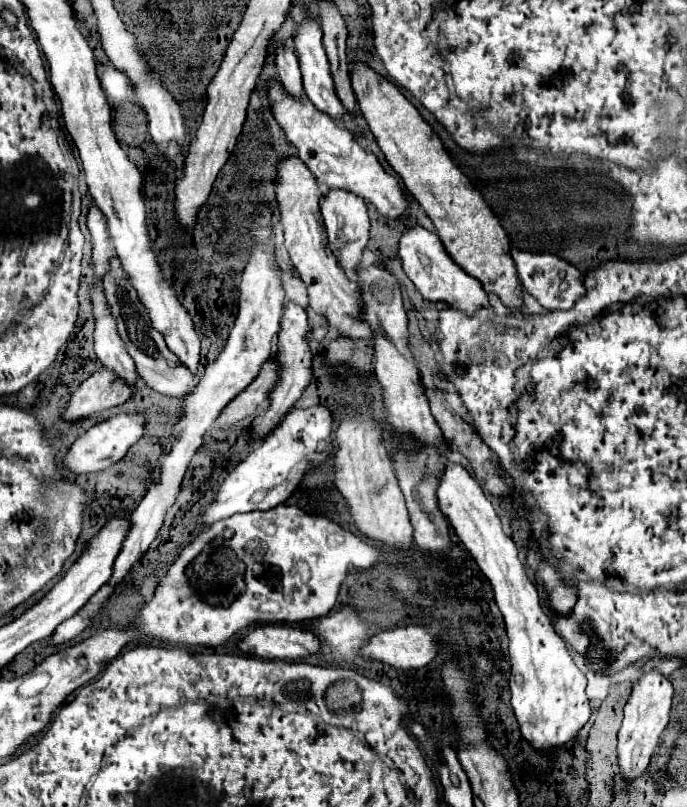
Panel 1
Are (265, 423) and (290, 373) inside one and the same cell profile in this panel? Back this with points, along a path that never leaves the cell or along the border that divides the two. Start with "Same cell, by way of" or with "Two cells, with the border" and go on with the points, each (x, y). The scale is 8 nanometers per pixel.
Same cell, by way of (269, 415)

